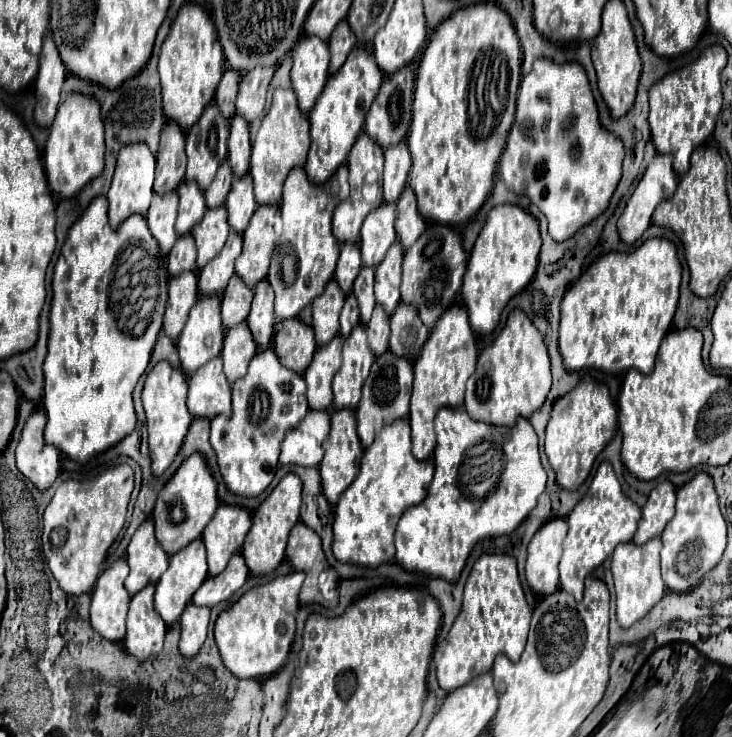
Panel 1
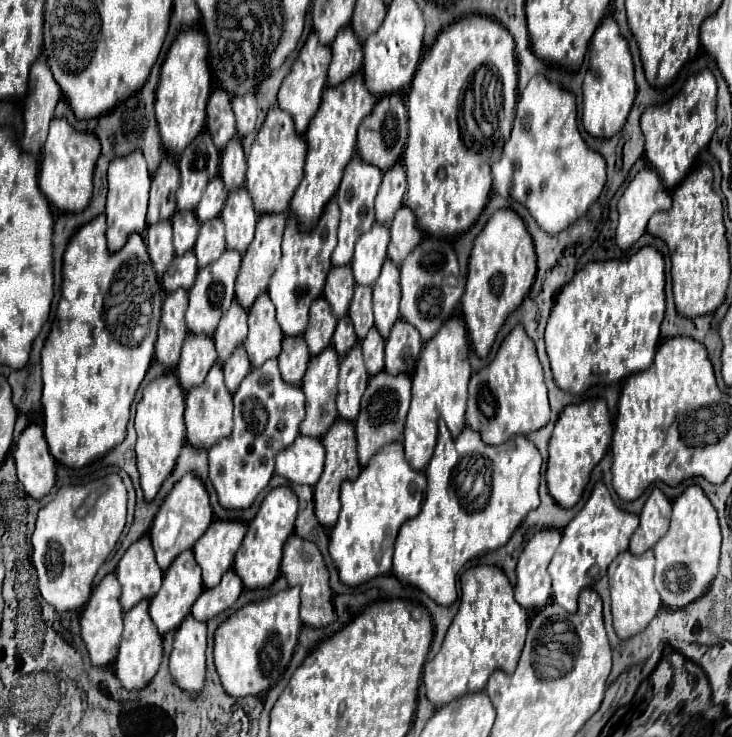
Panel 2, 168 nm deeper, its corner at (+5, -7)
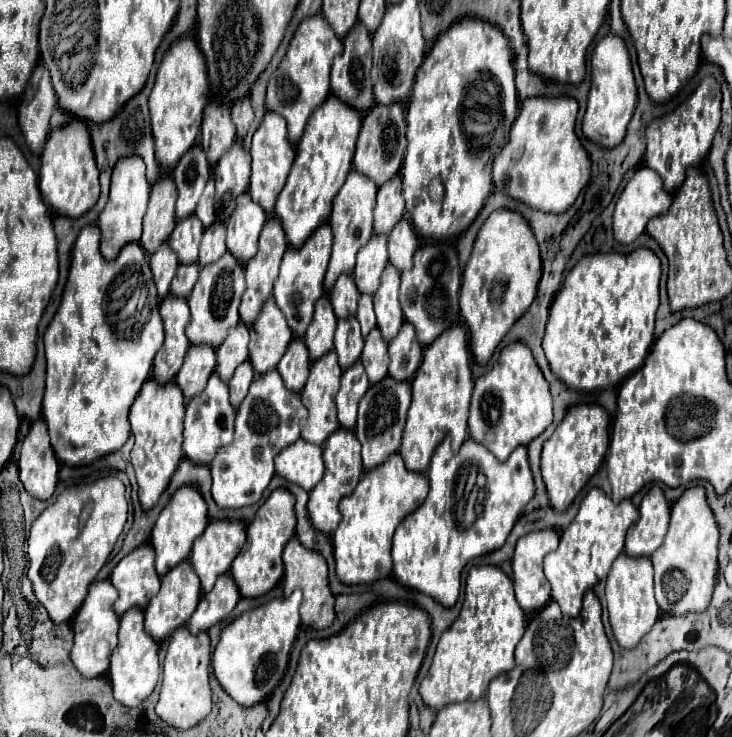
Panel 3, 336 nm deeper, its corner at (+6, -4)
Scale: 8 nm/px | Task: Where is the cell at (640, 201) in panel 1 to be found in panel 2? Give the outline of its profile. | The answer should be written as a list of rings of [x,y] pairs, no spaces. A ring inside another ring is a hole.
[[[652,168],[640,170],[618,202],[618,246],[622,250],[628,250],[644,234],[650,216],[668,210],[670,206],[670,192],[664,188],[658,174]]]

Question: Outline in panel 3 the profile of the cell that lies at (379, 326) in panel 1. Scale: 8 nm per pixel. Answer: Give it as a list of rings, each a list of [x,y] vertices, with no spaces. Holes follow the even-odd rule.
[[[377,327],[365,337],[361,363],[365,365],[365,373],[371,383],[377,383],[387,375],[387,341],[381,337],[381,331]]]

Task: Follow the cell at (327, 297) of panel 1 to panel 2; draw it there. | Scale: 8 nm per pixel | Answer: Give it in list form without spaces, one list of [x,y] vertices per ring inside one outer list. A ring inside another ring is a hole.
[[[324,298],[314,300],[314,308],[310,308],[310,324],[304,332],[304,340],[312,356],[318,356],[318,352],[322,352],[332,344],[334,328],[336,328],[336,318],[332,316],[326,300]]]

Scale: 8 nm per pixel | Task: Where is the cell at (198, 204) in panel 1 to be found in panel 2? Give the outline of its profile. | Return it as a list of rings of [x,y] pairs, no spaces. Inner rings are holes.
[[[176,212],[172,216],[172,228],[174,228],[174,248],[176,256],[182,256],[184,252],[194,248],[200,222],[194,216],[194,212]]]

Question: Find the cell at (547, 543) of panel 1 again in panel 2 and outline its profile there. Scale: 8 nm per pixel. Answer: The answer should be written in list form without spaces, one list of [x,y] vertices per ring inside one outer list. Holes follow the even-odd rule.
[[[558,530],[536,532],[524,546],[516,564],[514,598],[526,610],[540,610],[550,604],[550,574],[548,564],[560,544],[562,534]]]

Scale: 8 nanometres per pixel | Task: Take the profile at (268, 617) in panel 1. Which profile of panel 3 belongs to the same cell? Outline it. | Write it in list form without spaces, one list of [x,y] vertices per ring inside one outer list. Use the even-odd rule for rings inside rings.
[[[301,593],[291,597],[275,597],[265,605],[245,611],[233,623],[229,623],[213,651],[213,671],[221,687],[243,707],[251,707],[271,695],[281,681],[293,641],[299,631],[299,603]],[[253,673],[253,675],[251,675]]]

